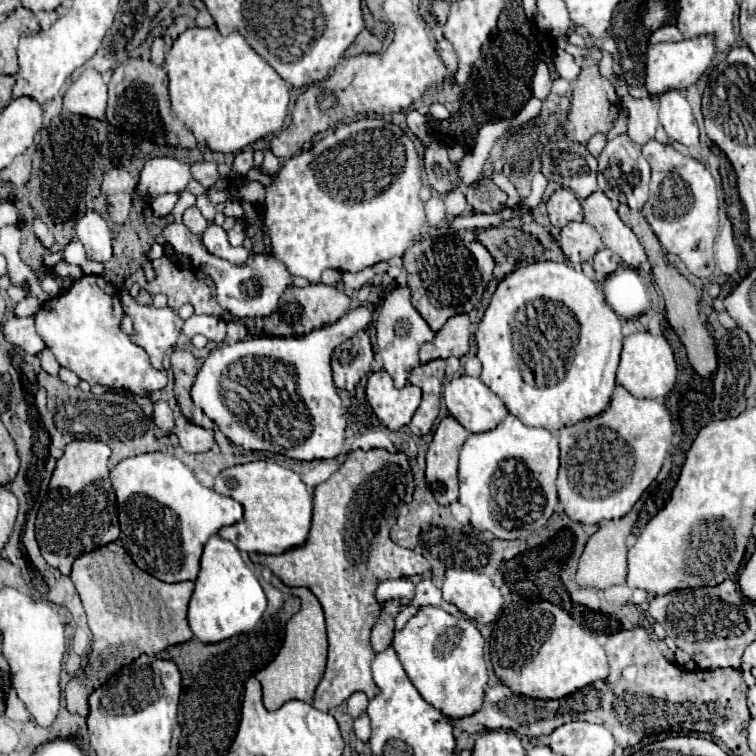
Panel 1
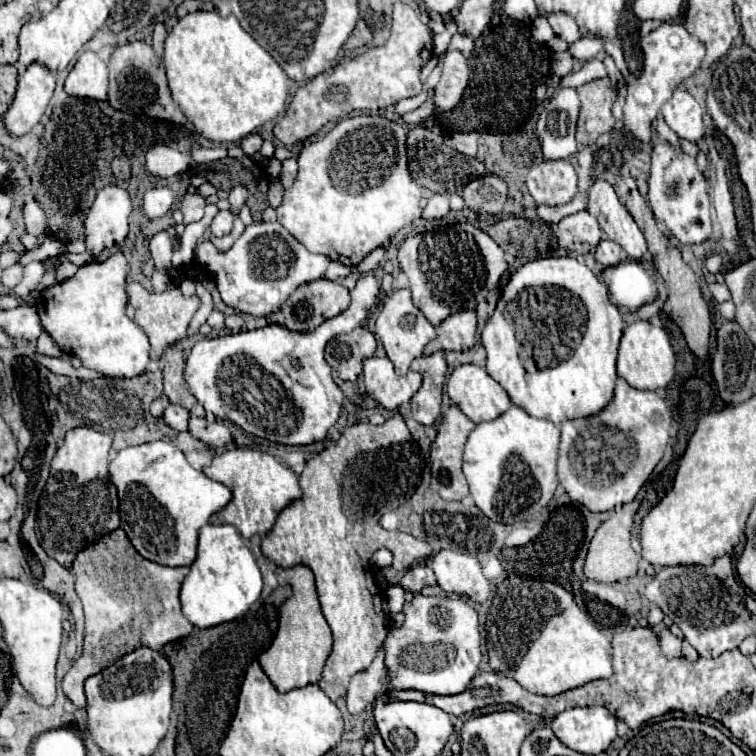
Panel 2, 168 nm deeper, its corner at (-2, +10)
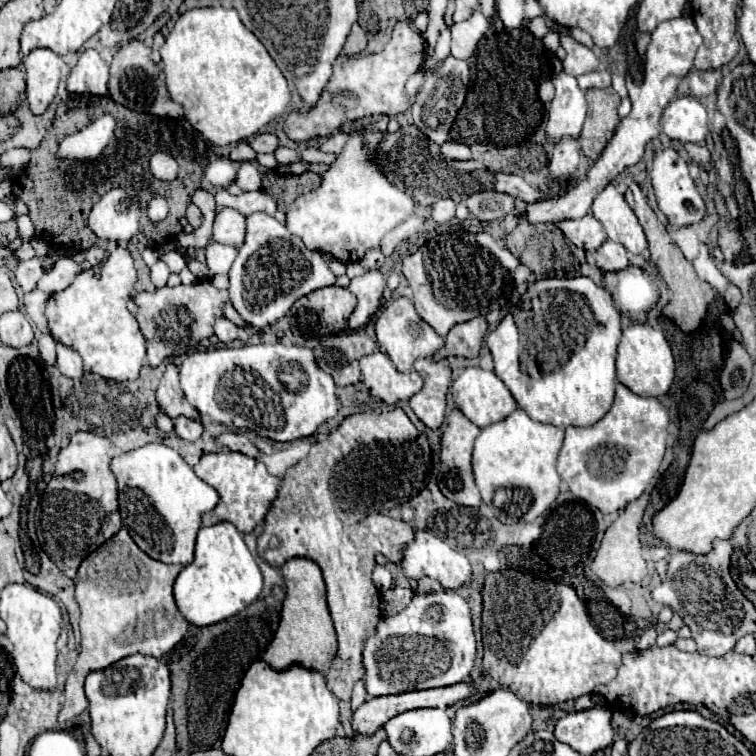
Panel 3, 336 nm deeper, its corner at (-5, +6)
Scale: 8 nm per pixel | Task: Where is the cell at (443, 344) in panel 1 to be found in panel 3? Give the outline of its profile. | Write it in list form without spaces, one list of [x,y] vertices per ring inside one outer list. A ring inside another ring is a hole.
[[[478,316],[470,322],[458,324],[446,336],[446,344],[440,350],[440,356],[464,356],[476,358],[482,346],[482,340],[488,332],[488,322],[484,316]]]

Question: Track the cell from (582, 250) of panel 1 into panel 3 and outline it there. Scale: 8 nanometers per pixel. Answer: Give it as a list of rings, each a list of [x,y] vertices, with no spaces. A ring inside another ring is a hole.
[[[586,214],[584,218],[578,220],[562,220],[556,224],[564,236],[578,248],[582,250],[592,250],[592,248],[600,248],[608,238],[606,238],[606,230],[602,228],[602,224]]]

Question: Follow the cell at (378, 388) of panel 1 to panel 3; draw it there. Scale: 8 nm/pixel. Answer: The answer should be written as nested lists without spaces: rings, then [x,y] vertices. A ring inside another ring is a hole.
[[[378,350],[360,358],[360,368],[364,386],[386,404],[410,400],[422,388],[422,376],[418,372],[398,372],[390,356]]]

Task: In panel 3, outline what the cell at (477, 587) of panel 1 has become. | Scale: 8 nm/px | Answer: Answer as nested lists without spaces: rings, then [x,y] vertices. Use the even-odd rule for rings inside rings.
[[[414,528],[412,542],[404,544],[400,552],[402,552],[402,560],[398,562],[398,566],[404,572],[404,576],[408,576],[408,578],[420,580],[424,576],[430,576],[430,578],[436,578],[448,590],[460,588],[462,584],[466,584],[472,578],[472,568],[470,568],[468,558],[464,554],[452,550],[442,538],[438,538],[436,534],[432,534],[428,530]]]

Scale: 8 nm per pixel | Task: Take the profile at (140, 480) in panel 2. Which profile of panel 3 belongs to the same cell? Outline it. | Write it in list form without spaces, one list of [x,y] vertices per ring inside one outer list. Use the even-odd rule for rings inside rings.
[[[146,444],[116,456],[112,472],[118,478],[122,522],[138,548],[166,564],[190,564],[196,534],[202,526],[200,518],[218,504],[218,492],[200,480],[176,450],[164,444]]]

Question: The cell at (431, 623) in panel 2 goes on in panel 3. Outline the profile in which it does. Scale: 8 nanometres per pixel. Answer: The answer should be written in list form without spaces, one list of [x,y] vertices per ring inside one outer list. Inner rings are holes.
[[[454,590],[418,594],[402,612],[394,616],[384,616],[378,622],[376,632],[366,640],[362,652],[362,666],[366,670],[364,676],[366,692],[370,696],[388,696],[410,690],[428,690],[438,686],[450,686],[456,682],[468,682],[470,670],[474,668],[474,658],[476,658],[476,638],[468,602]]]

